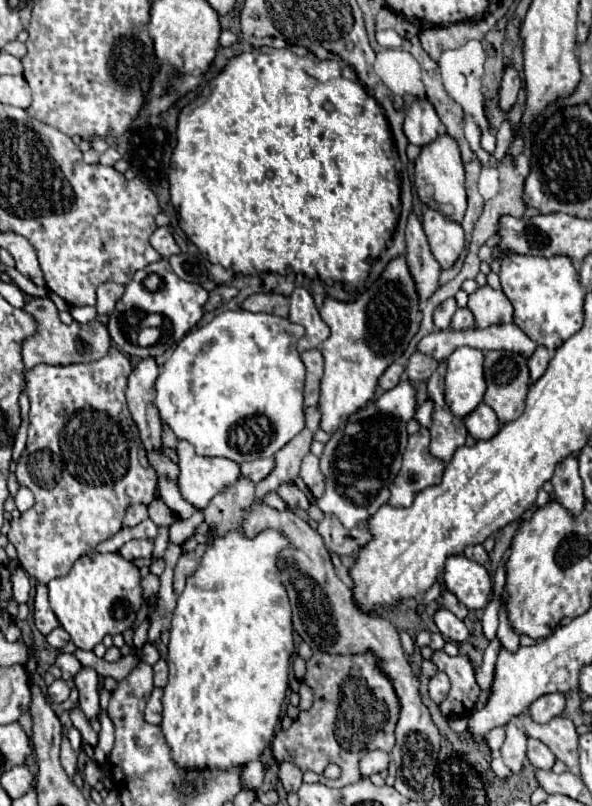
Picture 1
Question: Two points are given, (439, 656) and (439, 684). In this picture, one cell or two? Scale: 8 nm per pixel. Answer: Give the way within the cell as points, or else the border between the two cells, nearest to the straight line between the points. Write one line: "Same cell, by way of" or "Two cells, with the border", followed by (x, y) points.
Two cells, with the border (438, 671), (445, 672), (445, 674), (449, 676), (450, 680), (449, 695), (439, 705)

